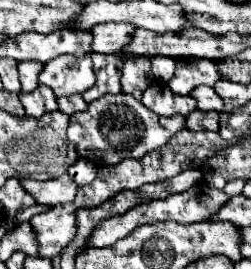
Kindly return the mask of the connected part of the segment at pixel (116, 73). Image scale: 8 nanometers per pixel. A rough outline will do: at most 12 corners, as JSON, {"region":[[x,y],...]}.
{"region":[[92,53],[96,85],[86,103],[120,93],[122,57]]}

